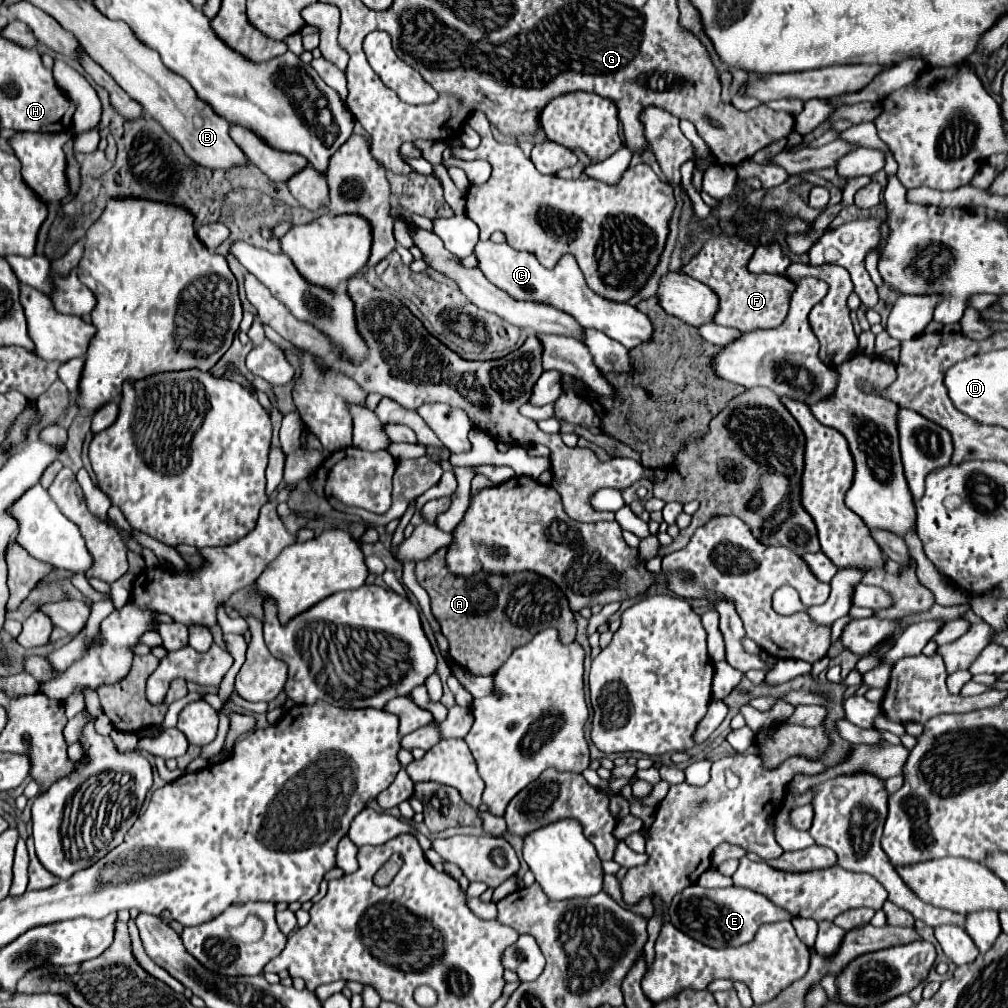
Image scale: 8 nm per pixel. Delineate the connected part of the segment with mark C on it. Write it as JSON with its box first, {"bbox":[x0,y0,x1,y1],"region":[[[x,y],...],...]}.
{"bbox":[474,240,652,348],"region":[[[490,240],[478,242],[474,248],[474,256],[476,256],[478,268],[484,272],[484,276],[516,300],[540,302],[540,304],[558,308],[558,310],[570,314],[580,326],[596,328],[600,332],[604,332],[608,338],[624,344],[626,348],[634,348],[652,336],[652,322],[646,318],[646,314],[636,310],[632,304],[614,302],[614,300],[602,298],[594,290],[590,290],[588,284],[584,284],[584,276],[582,276],[578,264],[570,256],[562,258],[562,262],[558,262],[556,268],[548,270],[536,260],[534,254],[518,252],[512,246],[508,246],[506,242],[494,244]]]}

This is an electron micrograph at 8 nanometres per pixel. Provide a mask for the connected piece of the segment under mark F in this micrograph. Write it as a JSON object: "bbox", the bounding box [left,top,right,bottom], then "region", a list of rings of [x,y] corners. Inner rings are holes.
{"bbox":[682,234,794,330],"region":[[[716,234],[708,238],[700,252],[682,268],[684,274],[700,280],[708,288],[712,288],[718,296],[716,324],[736,328],[736,330],[754,330],[754,328],[778,328],[786,314],[794,284],[790,278],[774,276],[774,274],[752,274],[746,270],[746,264],[752,256],[752,244],[730,234]]]}

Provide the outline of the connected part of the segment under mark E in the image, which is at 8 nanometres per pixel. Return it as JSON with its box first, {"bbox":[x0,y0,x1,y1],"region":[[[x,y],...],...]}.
{"bbox":[670,886,792,948],"region":[[[690,886],[682,894],[674,896],[674,902],[670,906],[670,922],[690,938],[702,942],[710,948],[726,948],[726,946],[742,946],[748,944],[758,928],[762,924],[778,922],[778,920],[790,920],[792,916],[774,906],[766,896],[756,894],[746,888],[718,888],[708,890],[702,886]]]}

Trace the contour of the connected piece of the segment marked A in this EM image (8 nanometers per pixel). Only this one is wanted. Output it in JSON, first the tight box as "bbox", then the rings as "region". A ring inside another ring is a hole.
{"bbox":[416,548,576,676],"region":[[[440,548],[430,558],[420,560],[416,564],[416,578],[418,578],[418,584],[428,592],[432,614],[438,620],[442,634],[450,642],[450,658],[476,676],[492,676],[508,660],[514,648],[530,642],[542,628],[554,626],[560,632],[562,642],[566,644],[574,642],[576,620],[564,592],[552,580],[536,572],[514,572],[506,576],[506,574],[494,574],[494,572],[488,574],[488,570],[480,570],[470,578],[462,578],[448,570],[446,548]]]}

